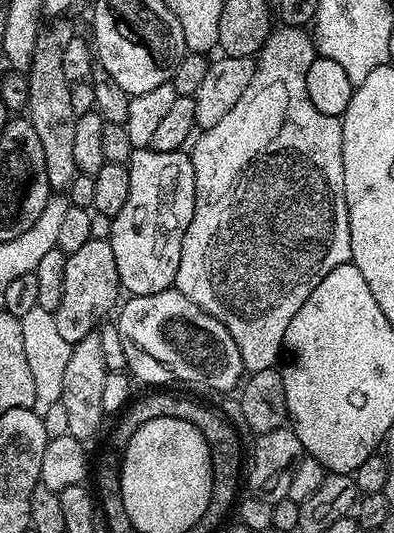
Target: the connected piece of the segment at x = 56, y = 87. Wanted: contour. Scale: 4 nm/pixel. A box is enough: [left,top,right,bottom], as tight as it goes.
[25,16,79,192]

